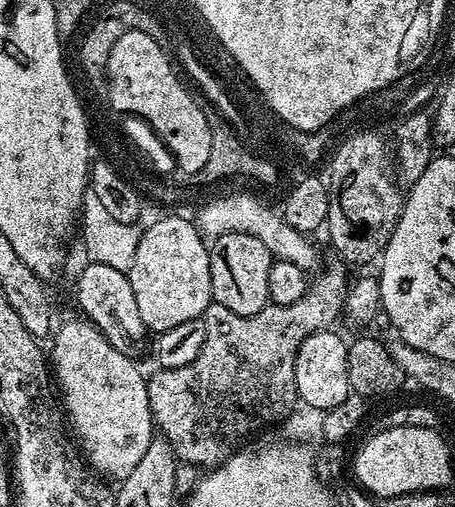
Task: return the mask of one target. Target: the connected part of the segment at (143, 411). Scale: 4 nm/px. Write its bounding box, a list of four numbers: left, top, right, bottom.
[52,318,156,481]

